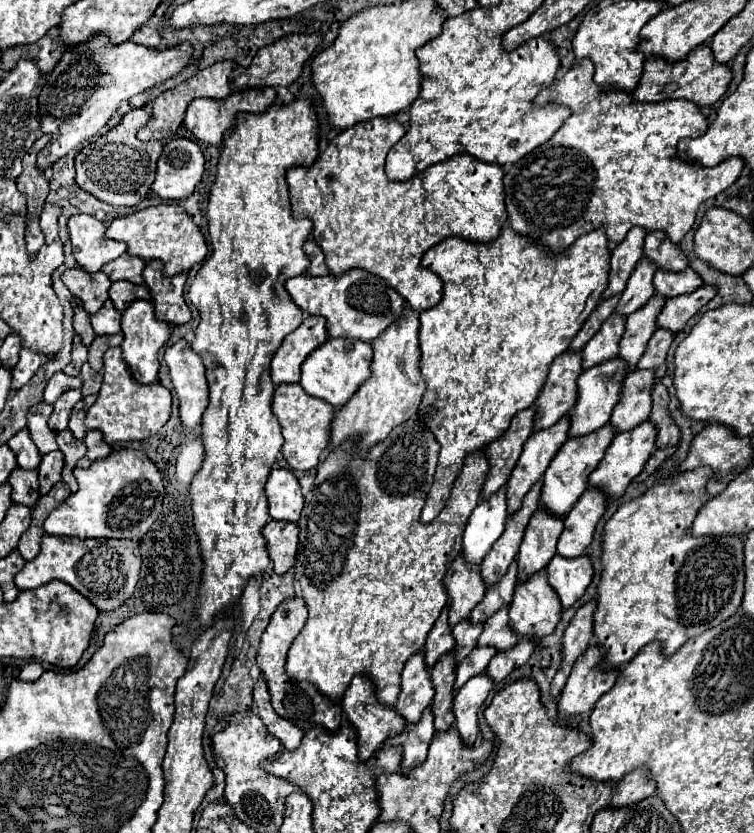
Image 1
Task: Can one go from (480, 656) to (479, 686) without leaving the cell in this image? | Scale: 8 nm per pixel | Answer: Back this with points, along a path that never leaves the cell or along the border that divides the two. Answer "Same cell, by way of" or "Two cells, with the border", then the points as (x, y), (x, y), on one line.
Two cells, with the border (455, 692), (460, 691), (460, 689), (471, 678), (474, 678), (476, 675), (485, 674)

